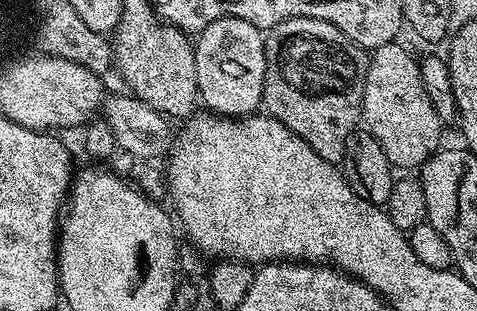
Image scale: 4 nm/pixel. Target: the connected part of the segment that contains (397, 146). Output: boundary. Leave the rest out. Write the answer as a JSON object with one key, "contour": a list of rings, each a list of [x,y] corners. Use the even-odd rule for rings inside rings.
{"contour":[[[394,41],[372,48],[363,85],[361,117],[369,134],[383,145],[383,153],[387,153],[394,168],[417,169],[442,146],[443,124],[435,113],[435,105],[431,105],[431,97],[421,76],[420,62],[416,58],[413,60],[412,53],[399,44]]]}

